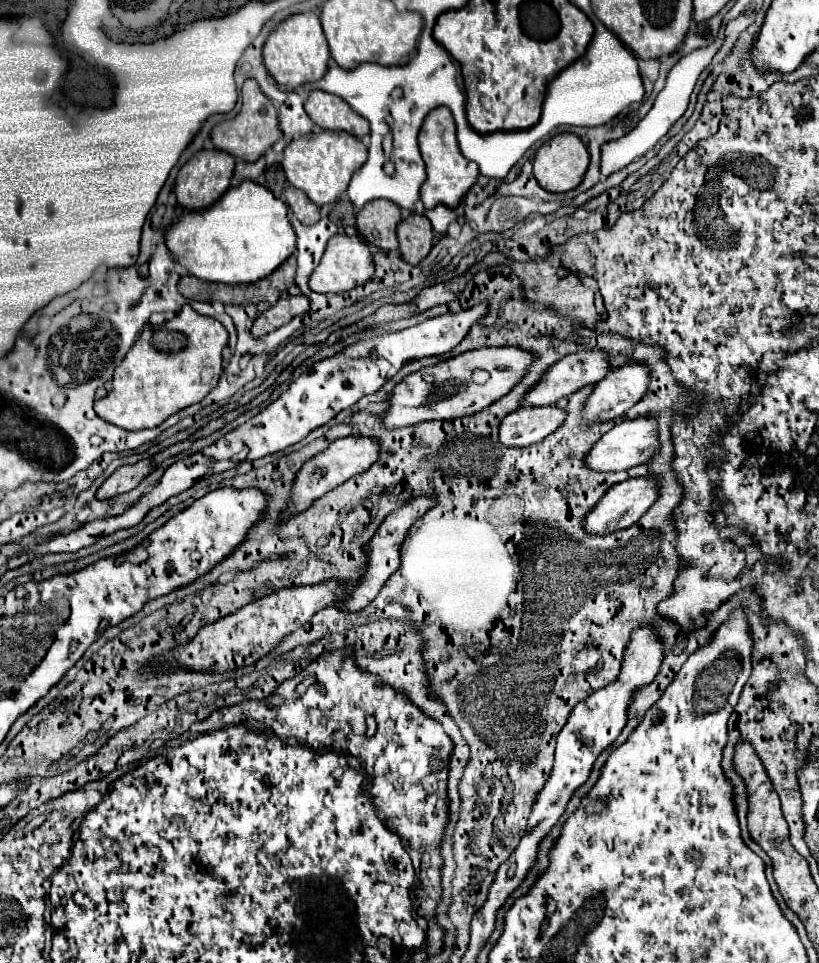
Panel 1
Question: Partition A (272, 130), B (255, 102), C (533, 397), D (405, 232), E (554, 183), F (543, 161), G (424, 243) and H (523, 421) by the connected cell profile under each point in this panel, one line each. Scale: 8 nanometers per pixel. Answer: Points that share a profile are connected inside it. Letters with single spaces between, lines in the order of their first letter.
A B
C
D G
E F
H

